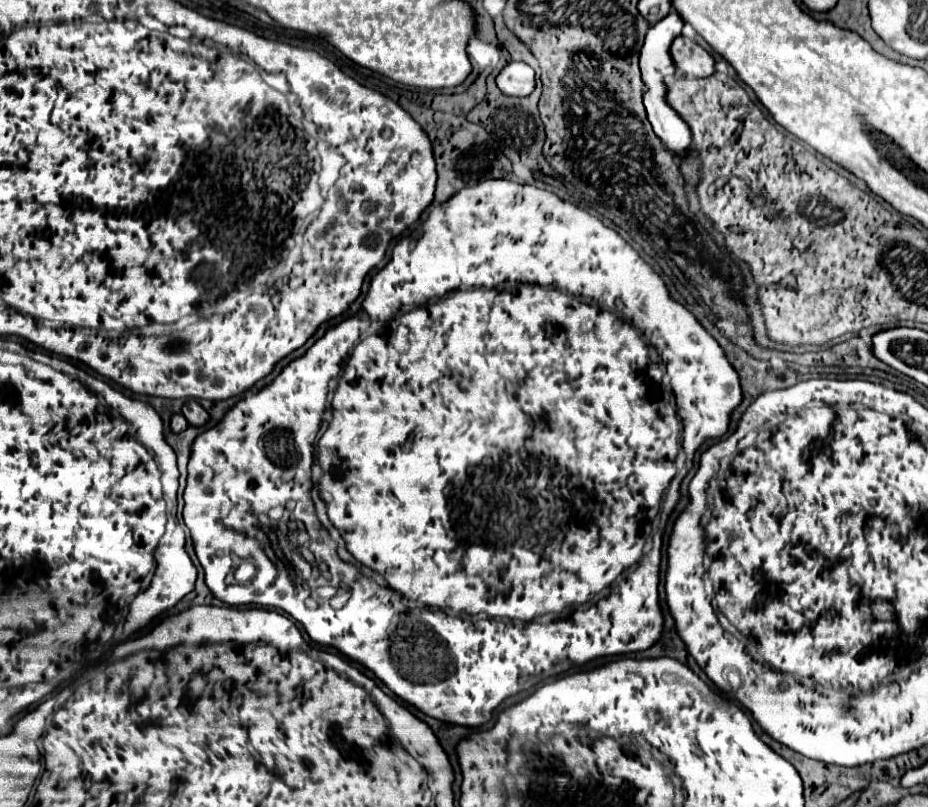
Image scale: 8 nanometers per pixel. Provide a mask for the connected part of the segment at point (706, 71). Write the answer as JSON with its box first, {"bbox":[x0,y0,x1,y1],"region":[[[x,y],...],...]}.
{"bbox":[671,36,715,78],"region":[[[677,36],[671,44],[671,58],[675,60],[675,68],[683,70],[693,78],[707,78],[715,72],[713,56],[703,50],[695,40]]]}

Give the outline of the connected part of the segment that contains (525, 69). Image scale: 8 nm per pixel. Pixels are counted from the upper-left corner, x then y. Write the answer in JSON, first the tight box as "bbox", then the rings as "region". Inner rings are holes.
{"bbox":[497,62,535,96],"region":[[[511,62],[499,72],[497,86],[507,96],[529,96],[535,88],[533,68],[525,62]]]}

